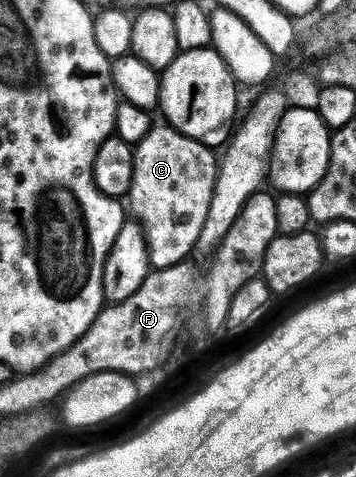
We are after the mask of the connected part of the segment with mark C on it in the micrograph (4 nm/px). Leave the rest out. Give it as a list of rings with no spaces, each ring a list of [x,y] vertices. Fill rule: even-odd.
[[[167,124],[154,125],[134,149],[132,184],[127,208],[147,227],[146,245],[152,267],[166,270],[182,265],[202,239],[214,196],[219,158],[204,141],[179,133]]]

